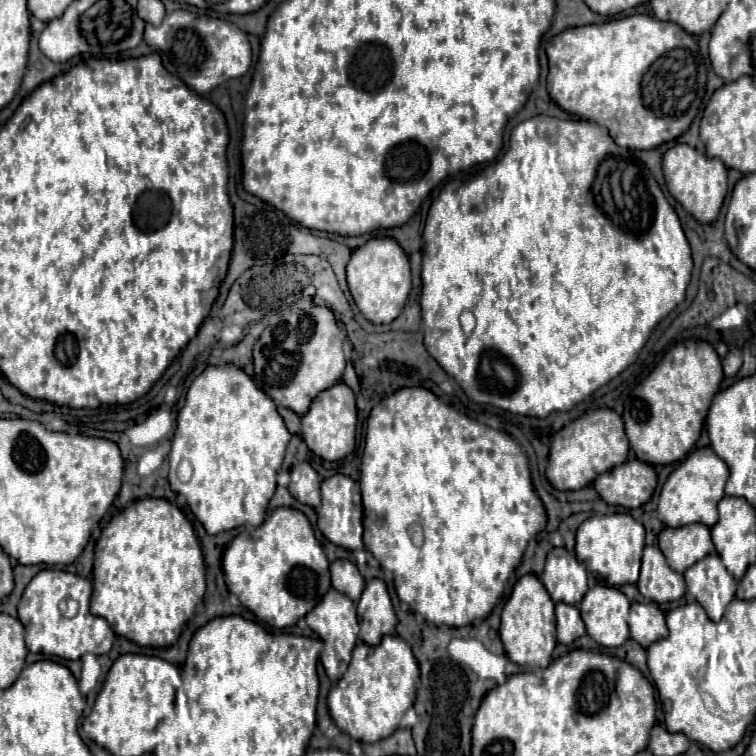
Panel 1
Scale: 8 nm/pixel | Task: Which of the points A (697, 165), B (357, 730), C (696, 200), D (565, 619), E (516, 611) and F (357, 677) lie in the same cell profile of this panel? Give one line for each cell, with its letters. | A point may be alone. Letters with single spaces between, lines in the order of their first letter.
A C
B F
D
E

